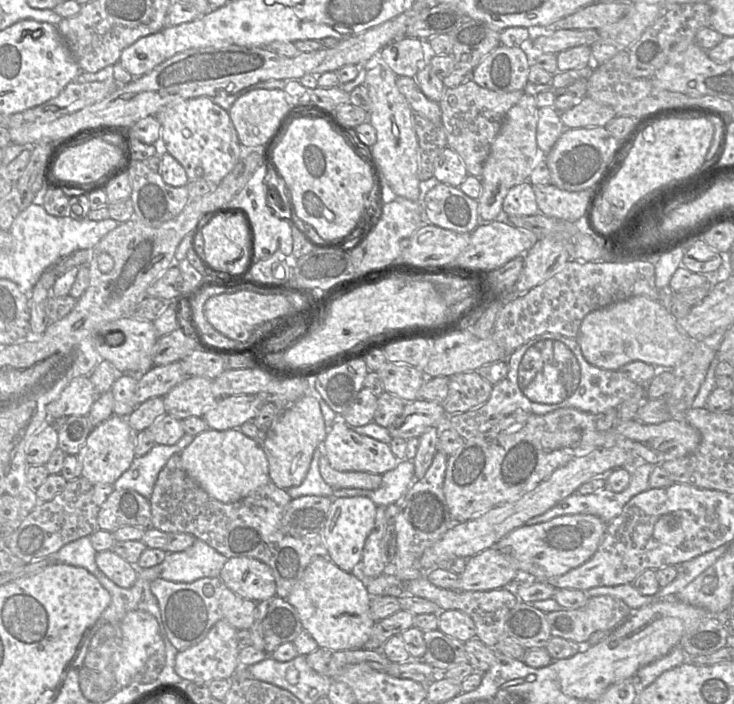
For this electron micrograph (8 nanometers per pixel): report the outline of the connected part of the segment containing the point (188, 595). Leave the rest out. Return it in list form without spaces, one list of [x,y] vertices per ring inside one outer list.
[[[219,577],[201,578],[194,582],[156,579],[150,588],[158,601],[166,636],[178,651],[203,640],[218,621],[226,621],[235,629],[243,630],[250,629],[255,619],[257,603],[235,594]]]

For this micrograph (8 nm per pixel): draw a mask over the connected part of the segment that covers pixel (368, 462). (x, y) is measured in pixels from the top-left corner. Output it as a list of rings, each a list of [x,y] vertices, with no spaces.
[[[340,417],[328,430],[323,448],[331,467],[341,472],[369,472],[383,475],[396,468],[399,462],[389,444],[355,432]]]

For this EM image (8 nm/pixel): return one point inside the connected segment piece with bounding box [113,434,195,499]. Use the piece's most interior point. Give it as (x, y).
(141, 476)

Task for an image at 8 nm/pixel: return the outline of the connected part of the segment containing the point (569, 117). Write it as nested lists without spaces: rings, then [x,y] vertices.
[[[586,96],[572,108],[560,113],[560,119],[566,129],[605,127],[615,117],[617,115],[612,107]]]

